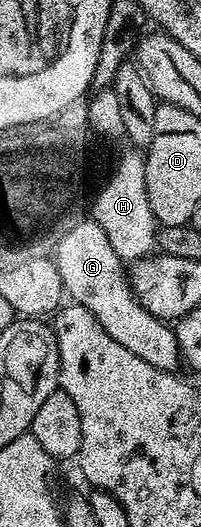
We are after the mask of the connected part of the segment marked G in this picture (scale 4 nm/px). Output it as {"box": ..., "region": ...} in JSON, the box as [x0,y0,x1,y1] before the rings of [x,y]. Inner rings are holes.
{"box":[53,220,181,371],"region":[[[79,220],[75,226],[60,233],[58,238],[59,243],[56,246],[54,243],[53,246],[53,260],[57,264],[57,272],[61,272],[66,297],[74,305],[88,310],[97,320],[97,324],[101,324],[101,328],[105,328],[105,332],[109,332],[109,336],[117,340],[117,344],[121,344],[121,348],[129,348],[133,356],[141,356],[141,360],[145,360],[145,364],[153,364],[153,368],[174,371],[175,365],[179,366],[181,362],[175,331],[164,319],[153,316],[135,299],[124,271],[123,274],[120,271],[123,267],[121,259],[106,238],[102,226],[94,220]]]}

